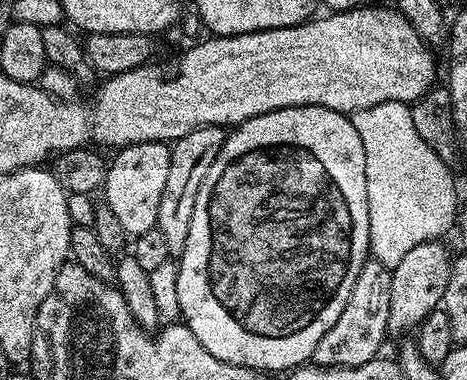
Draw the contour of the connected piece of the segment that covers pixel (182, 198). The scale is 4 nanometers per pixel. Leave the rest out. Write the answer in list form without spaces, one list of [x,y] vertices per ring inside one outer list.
[[[198,125],[187,135],[172,142],[169,154],[171,167],[167,167],[167,187],[163,187],[163,199],[159,199],[159,219],[157,229],[163,231],[170,258],[180,258],[183,247],[187,247],[187,235],[191,235],[191,215],[195,215],[195,198],[199,196],[199,187],[211,171],[211,163],[223,147],[226,130],[220,125]]]

